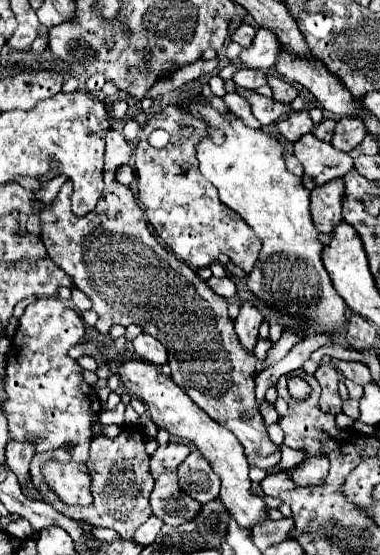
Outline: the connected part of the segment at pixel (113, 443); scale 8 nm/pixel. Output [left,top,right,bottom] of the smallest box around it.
[67,427,153,539]

